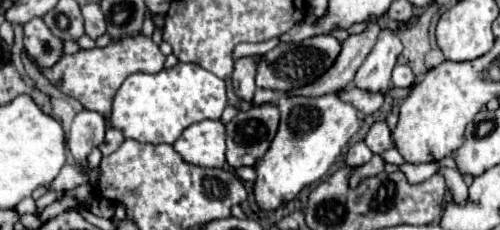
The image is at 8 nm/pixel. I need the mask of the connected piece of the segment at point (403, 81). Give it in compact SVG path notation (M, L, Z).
M396 64L394 70L392 70L392 84L394 86L400 86L400 88L406 88L414 82L414 74L408 66L402 66L402 64Z

